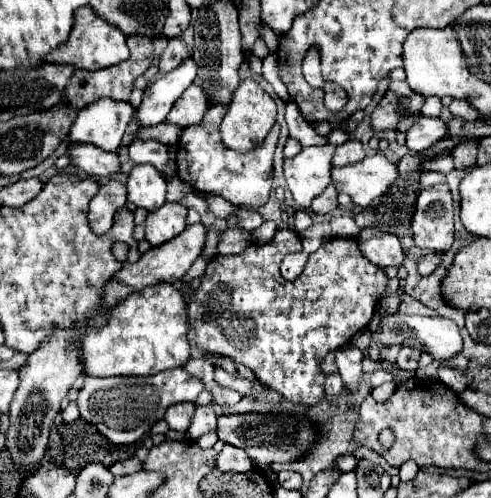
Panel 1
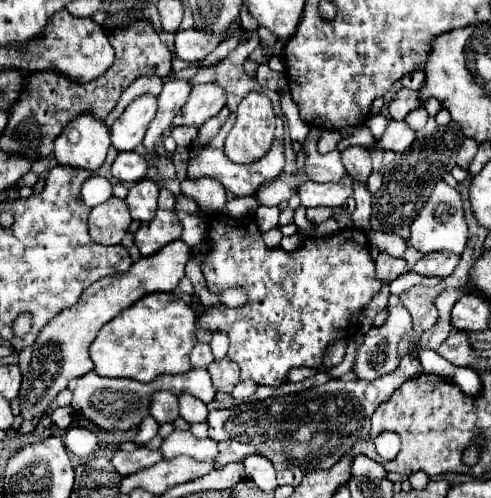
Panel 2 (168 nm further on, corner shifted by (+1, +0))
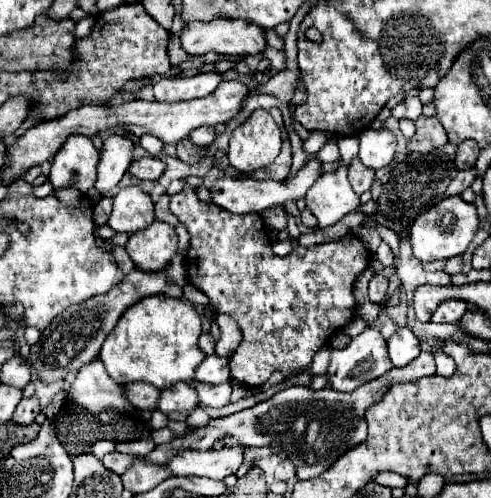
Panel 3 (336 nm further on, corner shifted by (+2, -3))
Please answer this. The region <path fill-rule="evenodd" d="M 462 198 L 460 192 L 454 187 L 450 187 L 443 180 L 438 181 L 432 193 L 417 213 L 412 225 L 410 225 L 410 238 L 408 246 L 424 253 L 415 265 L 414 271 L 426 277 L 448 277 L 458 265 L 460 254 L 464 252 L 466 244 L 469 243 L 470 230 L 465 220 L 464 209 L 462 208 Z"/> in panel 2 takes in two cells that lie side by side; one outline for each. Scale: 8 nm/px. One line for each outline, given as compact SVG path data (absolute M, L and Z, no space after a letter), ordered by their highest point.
M443 180L438 181L428 202L425 202L424 207L422 207L420 213L417 213L412 225L410 225L411 234L408 238L408 246L424 254L449 252L460 256L470 238L470 230L467 226L467 220L465 220L462 203L460 192L454 187L450 187Z
M432 252L424 254L415 265L414 271L426 277L448 277L458 265L459 255L449 252Z

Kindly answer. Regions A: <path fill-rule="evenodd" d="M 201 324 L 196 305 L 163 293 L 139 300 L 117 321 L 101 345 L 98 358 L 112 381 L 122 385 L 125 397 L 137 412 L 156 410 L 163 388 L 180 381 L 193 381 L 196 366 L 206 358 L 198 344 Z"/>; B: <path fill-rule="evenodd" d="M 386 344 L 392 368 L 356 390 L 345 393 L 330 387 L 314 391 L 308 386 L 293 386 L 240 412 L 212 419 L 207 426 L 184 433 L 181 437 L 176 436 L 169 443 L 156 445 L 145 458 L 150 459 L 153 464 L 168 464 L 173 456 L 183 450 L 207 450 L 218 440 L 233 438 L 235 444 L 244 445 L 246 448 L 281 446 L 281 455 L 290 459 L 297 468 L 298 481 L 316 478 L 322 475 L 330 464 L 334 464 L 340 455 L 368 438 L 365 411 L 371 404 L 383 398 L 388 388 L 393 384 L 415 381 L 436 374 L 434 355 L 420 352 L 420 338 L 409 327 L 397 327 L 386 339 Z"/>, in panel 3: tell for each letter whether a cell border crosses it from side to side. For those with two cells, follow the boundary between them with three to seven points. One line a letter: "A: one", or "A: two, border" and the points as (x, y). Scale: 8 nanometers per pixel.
A: two, border (122, 385), (127, 381), (140, 380), (150, 383), (159, 391)
B: two, border (420, 352), (405, 365), (392, 367)

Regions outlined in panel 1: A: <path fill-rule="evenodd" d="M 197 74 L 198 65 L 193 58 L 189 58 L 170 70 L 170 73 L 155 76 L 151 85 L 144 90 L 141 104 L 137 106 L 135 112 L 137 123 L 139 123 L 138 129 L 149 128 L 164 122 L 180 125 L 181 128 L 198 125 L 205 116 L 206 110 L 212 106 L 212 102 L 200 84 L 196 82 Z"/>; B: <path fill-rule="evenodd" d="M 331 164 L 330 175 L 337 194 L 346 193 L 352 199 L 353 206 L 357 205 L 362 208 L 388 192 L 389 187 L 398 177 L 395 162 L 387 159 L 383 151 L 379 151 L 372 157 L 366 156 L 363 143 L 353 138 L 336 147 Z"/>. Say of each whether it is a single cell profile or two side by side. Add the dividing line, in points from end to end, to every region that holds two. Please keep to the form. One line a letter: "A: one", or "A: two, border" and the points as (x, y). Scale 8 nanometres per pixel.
A: two, border (195, 82), (174, 101), (165, 118), (166, 121)
B: two, border (365, 155), (355, 163), (345, 164), (340, 167), (332, 166)

